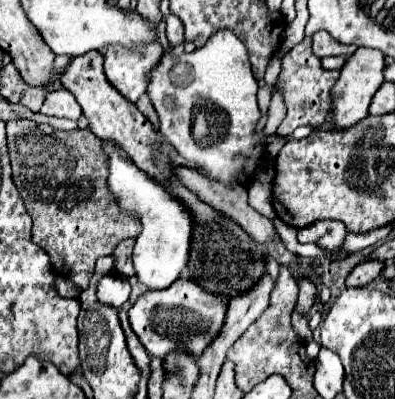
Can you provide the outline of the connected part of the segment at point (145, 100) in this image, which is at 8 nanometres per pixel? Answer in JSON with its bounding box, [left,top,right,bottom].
[136,93,159,133]

